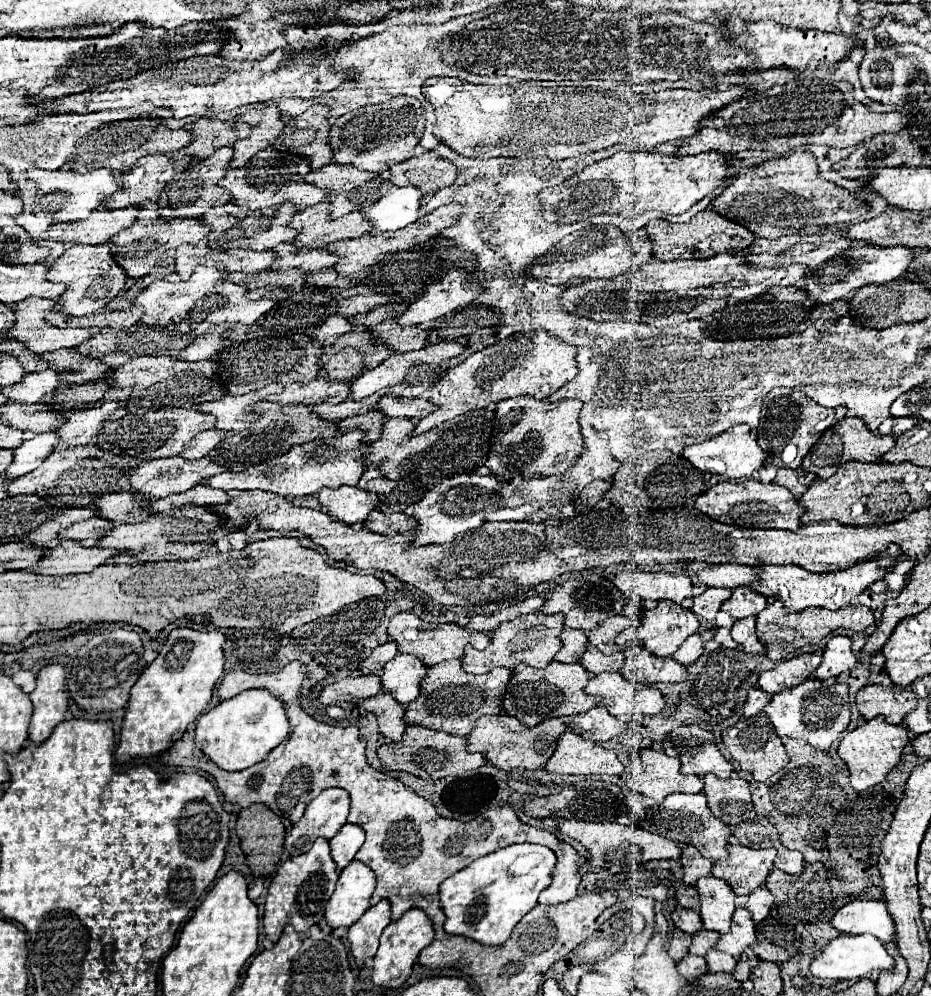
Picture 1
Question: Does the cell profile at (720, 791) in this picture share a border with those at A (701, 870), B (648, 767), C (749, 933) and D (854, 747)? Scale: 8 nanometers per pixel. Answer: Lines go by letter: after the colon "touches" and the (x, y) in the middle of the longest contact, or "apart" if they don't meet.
A: apart
B: touches (702, 784)
C: apart
D: apart

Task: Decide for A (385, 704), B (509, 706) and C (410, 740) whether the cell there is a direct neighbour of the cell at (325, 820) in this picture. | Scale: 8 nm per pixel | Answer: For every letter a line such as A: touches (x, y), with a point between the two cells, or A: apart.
A: apart
B: apart
C: apart

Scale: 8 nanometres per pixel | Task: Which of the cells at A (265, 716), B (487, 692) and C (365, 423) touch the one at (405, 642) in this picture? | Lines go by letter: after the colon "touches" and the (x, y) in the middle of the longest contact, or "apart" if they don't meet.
A: apart
B: touches (445, 660)
C: apart

